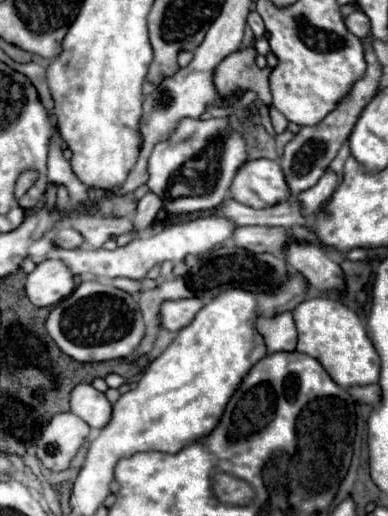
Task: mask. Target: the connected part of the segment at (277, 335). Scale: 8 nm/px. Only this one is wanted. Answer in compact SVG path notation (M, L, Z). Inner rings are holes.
M283 312L275 318L259 318L257 330L265 338L269 352L291 352L297 346L297 330L291 312Z

